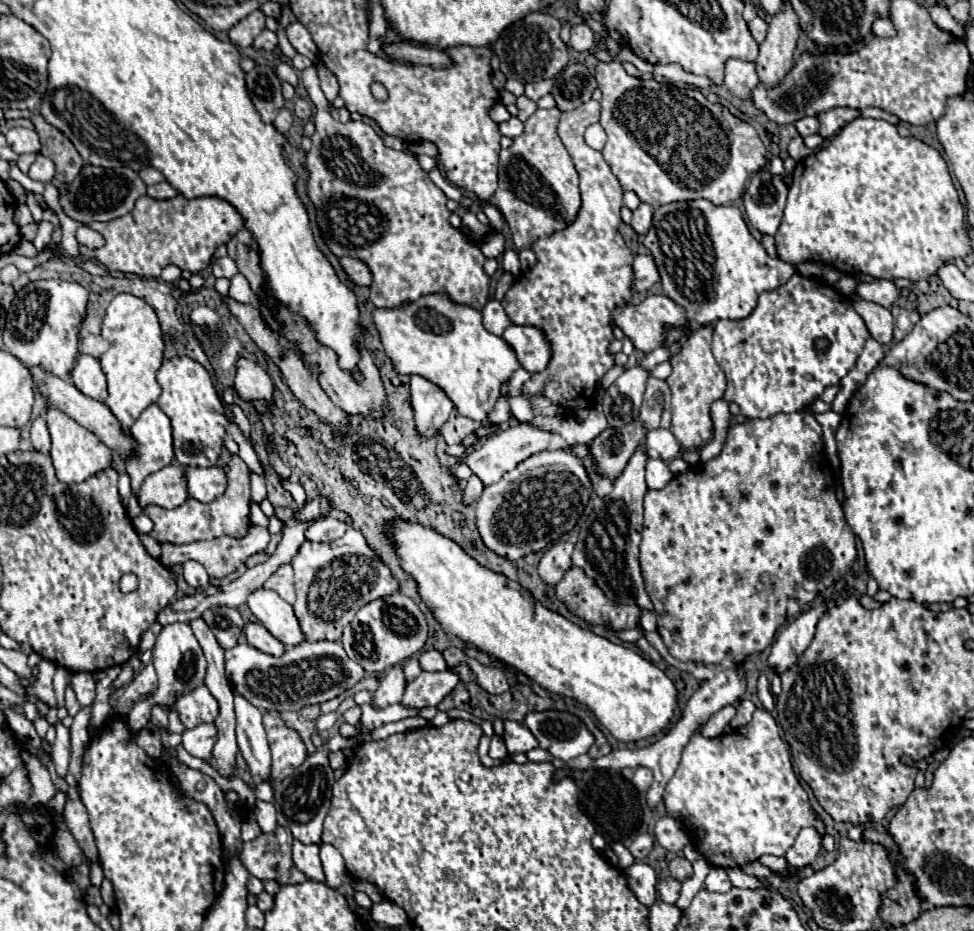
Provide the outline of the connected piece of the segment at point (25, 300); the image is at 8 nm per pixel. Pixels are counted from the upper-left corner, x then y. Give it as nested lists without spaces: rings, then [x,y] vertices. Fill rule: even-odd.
[[[62,279],[32,281],[22,287],[6,315],[4,345],[28,367],[42,367],[44,371],[66,379],[78,357],[78,333],[88,311],[90,291],[80,283]]]

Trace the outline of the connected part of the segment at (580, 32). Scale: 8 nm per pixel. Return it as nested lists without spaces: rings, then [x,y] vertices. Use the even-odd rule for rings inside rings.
[[[574,25],[572,27],[572,37],[570,37],[570,45],[574,51],[590,51],[594,45],[594,33],[590,27],[586,25]]]

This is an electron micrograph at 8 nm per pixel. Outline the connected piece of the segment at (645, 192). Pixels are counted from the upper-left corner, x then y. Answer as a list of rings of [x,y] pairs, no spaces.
[[[618,61],[598,63],[596,81],[602,91],[600,125],[608,135],[602,155],[620,185],[634,191],[640,201],[650,203],[654,209],[664,203],[690,201],[698,197],[708,199],[714,205],[730,205],[744,195],[750,175],[768,163],[766,147],[756,129],[748,121],[732,115],[726,107],[710,103],[698,89],[678,89],[676,85],[660,85],[654,79],[642,81],[630,77]]]

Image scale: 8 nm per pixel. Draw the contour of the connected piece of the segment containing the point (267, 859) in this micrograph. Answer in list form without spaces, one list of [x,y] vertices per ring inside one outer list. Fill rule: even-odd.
[[[278,827],[276,833],[260,835],[258,839],[244,843],[240,861],[246,865],[250,875],[260,881],[272,879],[282,885],[306,883],[308,877],[292,863],[292,833],[288,827]]]

